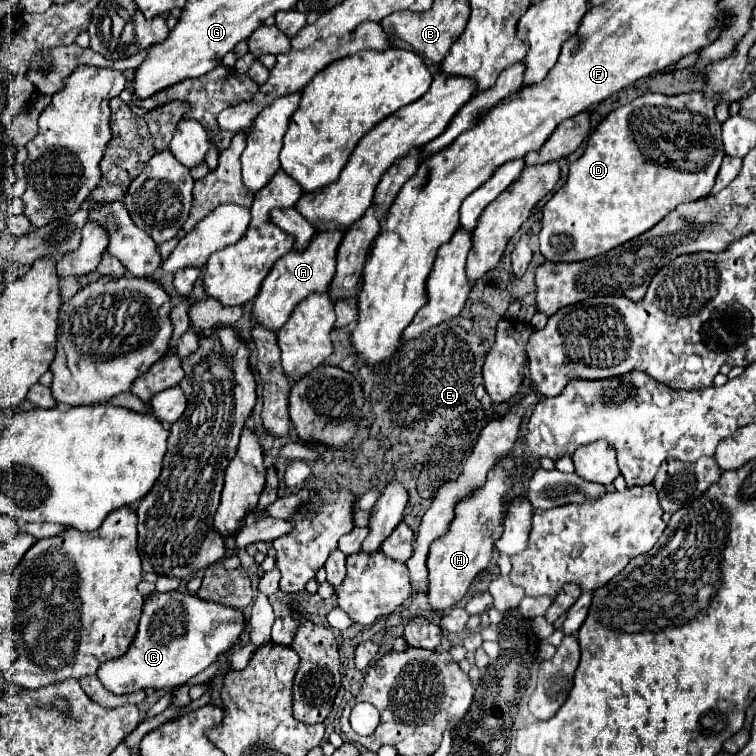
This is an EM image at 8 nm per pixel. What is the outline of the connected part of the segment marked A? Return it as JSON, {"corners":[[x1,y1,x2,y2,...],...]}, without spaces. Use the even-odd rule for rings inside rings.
{"corners":[[327,231,317,233,307,249,303,251,289,251,283,259,277,259,269,275,265,277,261,291,255,299,253,305,253,319,265,325,267,329,271,327,273,331,281,329,285,321,289,319,291,311,299,301,303,301,311,293,325,293,329,289,329,283,335,275,335,257,337,257,337,247,341,243,343,235,327,235]]}

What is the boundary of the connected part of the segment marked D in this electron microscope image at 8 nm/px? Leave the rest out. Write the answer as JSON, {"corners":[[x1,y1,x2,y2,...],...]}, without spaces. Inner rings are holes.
{"corners":[[691,91,685,95,645,93,611,111,589,137,585,153,569,167,565,185,543,207,539,231,543,257,549,261,591,259,649,231,679,203,709,197,721,159,725,157,715,105,717,101,705,97,703,91]]}

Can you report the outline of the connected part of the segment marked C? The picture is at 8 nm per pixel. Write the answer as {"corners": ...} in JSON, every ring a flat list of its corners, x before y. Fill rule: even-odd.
{"corners":[[169,591,151,593,145,599,139,631,129,651,99,667,97,677,105,689,115,695,141,689,177,689,199,675,221,653,233,649,245,631,245,615,239,609,199,599,197,595]]}

